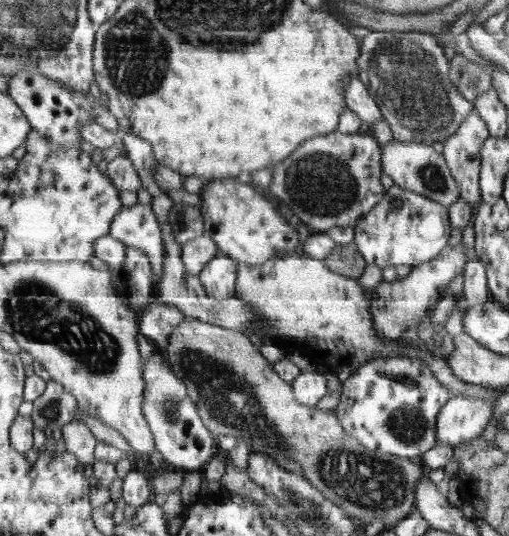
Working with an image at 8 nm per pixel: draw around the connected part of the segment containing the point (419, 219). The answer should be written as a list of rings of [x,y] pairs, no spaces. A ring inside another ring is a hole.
[[[395,184],[387,190],[382,203],[355,226],[355,243],[367,264],[375,264],[381,269],[400,265],[414,268],[441,256],[449,245],[452,228],[446,207]],[[395,199],[402,202],[398,209],[392,208]]]

